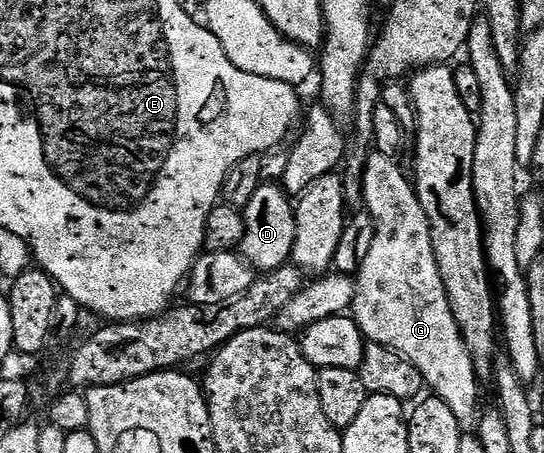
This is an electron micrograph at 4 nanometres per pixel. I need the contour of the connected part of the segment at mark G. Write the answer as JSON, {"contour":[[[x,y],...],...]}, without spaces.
{"contour":[[[371,152],[368,153],[367,164],[363,167],[362,205],[375,222],[375,235],[373,244],[369,247],[369,254],[365,256],[365,262],[361,264],[355,278],[355,299],[351,304],[350,313],[368,343],[387,346],[399,354],[404,354],[421,372],[430,393],[449,404],[460,426],[471,428],[476,425],[477,415],[481,410],[478,386],[480,383],[477,381],[475,365],[449,308],[445,284],[441,280],[441,272],[437,268],[433,252],[433,240],[425,208],[421,208],[421,200],[412,179],[403,175],[403,170],[397,163],[395,158]]]}

